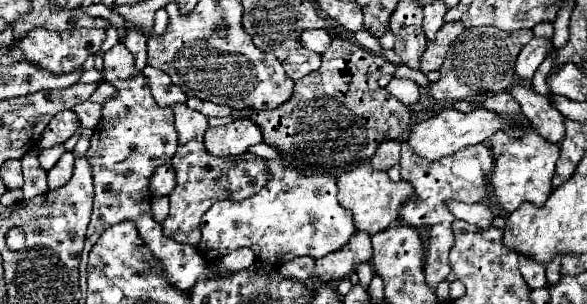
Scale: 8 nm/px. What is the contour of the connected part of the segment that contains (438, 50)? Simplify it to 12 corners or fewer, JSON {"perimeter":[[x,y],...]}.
{"perimeter":[[463,22],[443,24],[421,56],[421,70],[439,70]]}

